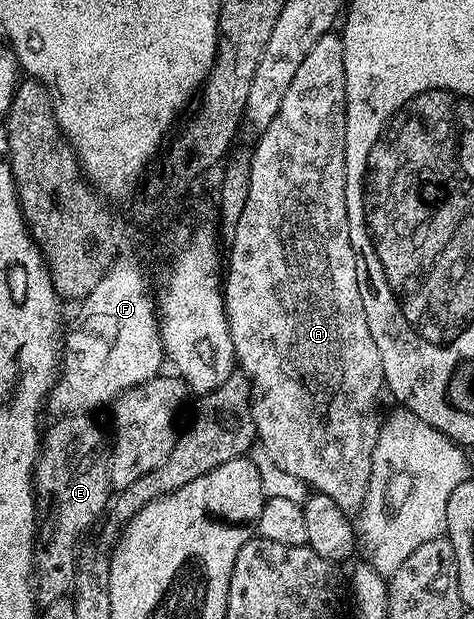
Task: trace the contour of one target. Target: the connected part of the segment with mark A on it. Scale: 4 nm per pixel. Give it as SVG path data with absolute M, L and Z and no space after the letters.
M336 31L324 33L322 39L318 39L314 43L314 47L310 47L310 51L306 51L306 59L302 59L302 64L299 65L298 71L294 71L294 79L290 79L290 88L286 90L286 99L282 99L282 107L278 107L278 115L262 130L259 134L260 142L254 145L252 149L252 166L250 167L249 181L250 191L246 194L246 208L242 210L242 219L238 219L238 227L234 231L232 238L230 238L232 250L229 251L228 257L226 253L226 269L228 265L228 274L225 272L222 277L222 288L224 291L222 308L226 311L226 319L230 327L228 339L234 343L234 351L236 352L235 364L238 366L239 372L244 373L251 382L250 416L255 429L255 440L258 442L259 448L275 465L282 467L282 471L287 471L288 474L294 475L294 479L304 482L305 485L311 487L317 493L330 495L330 499L334 499L334 503L338 503L338 507L342 507L345 511L356 511L363 505L366 499L368 484L370 483L372 456L374 455L374 447L376 446L376 440L380 434L380 426L382 424L381 414L376 414L376 396L379 395L380 389L382 393L382 390L385 388L385 383L384 372L382 371L382 355L378 353L378 343L374 343L374 335L370 335L370 327L366 323L366 311L362 303L360 284L356 278L356 256L350 243L350 227L348 226L348 216L346 215L346 167L344 166L344 144L346 143L345 103L346 71L344 70L344 39Z

